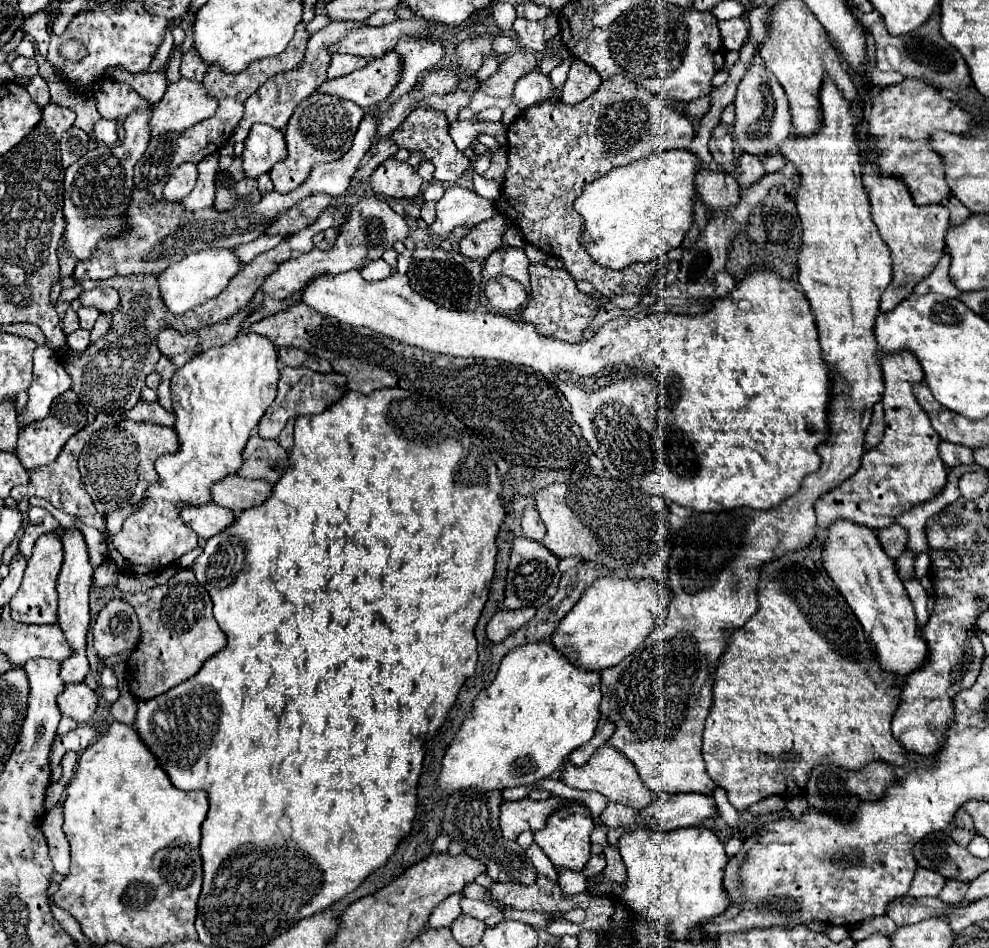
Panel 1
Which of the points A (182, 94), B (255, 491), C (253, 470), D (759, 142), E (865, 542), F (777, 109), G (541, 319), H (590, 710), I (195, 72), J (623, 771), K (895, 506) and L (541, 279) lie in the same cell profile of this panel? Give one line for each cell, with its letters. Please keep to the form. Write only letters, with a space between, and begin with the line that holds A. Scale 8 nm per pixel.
A
B
C
D F
E
G L
H
I
J
K

